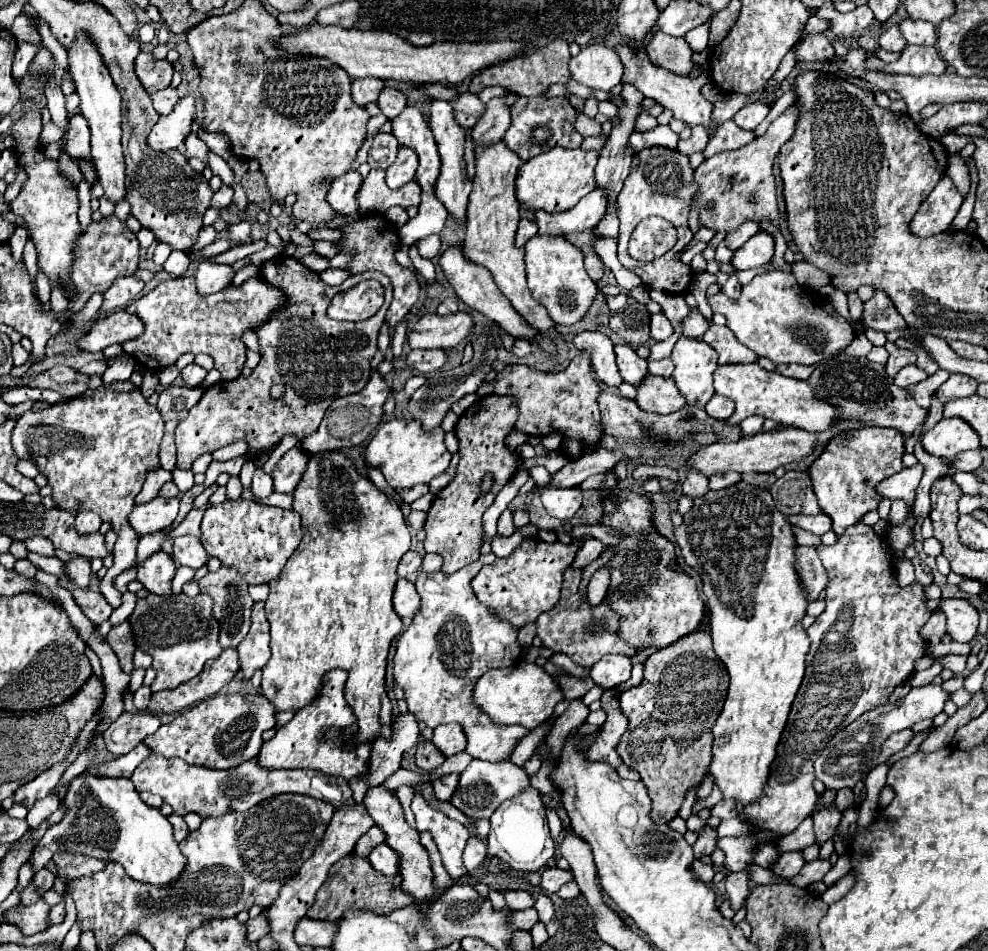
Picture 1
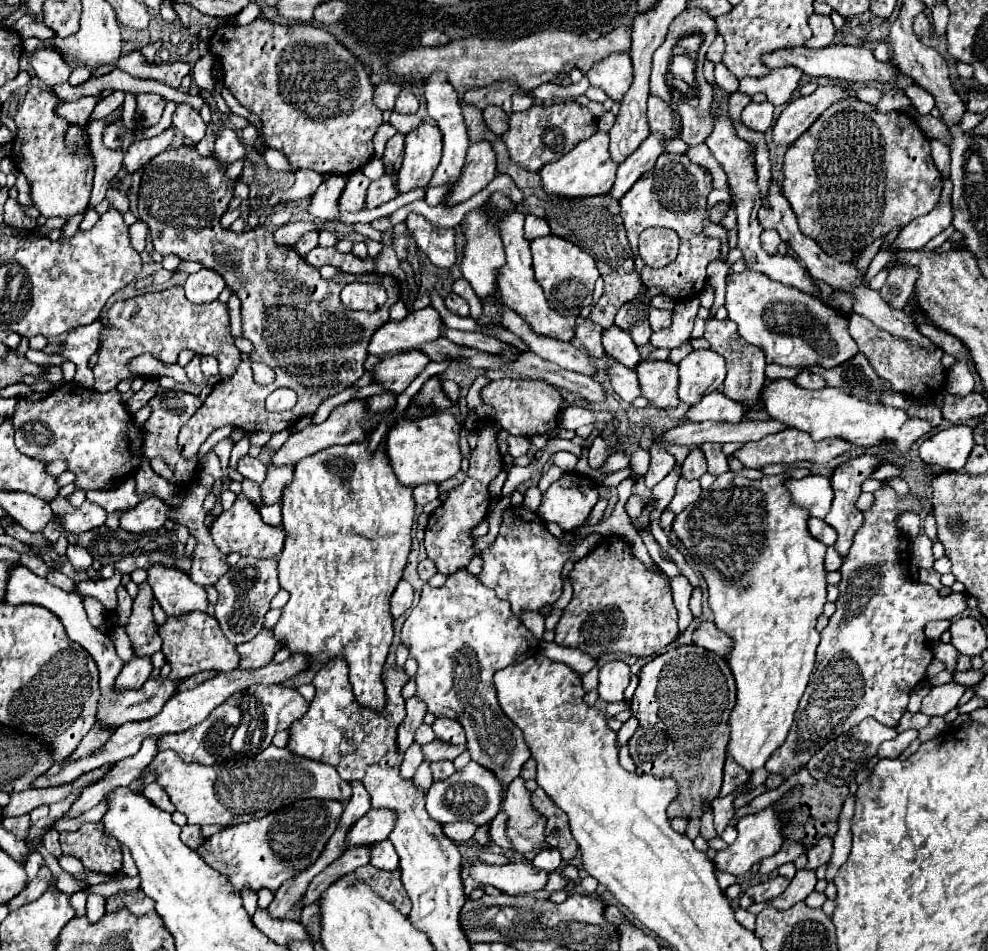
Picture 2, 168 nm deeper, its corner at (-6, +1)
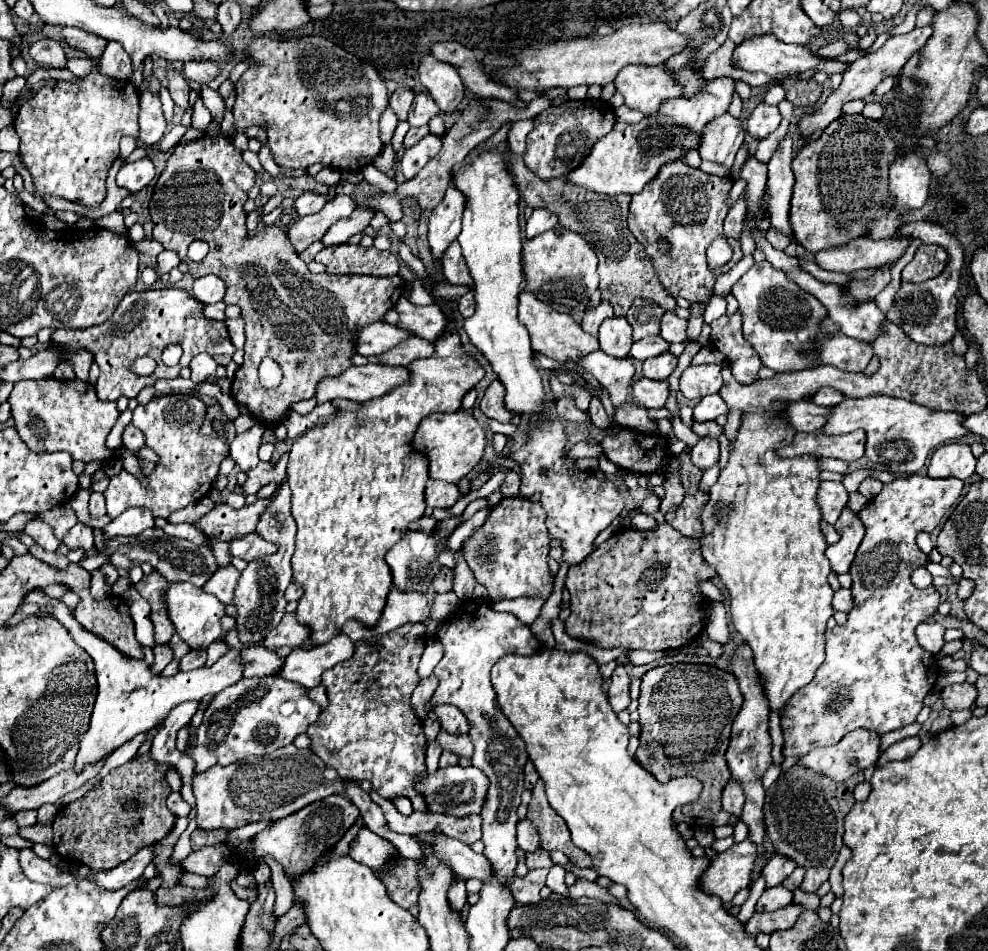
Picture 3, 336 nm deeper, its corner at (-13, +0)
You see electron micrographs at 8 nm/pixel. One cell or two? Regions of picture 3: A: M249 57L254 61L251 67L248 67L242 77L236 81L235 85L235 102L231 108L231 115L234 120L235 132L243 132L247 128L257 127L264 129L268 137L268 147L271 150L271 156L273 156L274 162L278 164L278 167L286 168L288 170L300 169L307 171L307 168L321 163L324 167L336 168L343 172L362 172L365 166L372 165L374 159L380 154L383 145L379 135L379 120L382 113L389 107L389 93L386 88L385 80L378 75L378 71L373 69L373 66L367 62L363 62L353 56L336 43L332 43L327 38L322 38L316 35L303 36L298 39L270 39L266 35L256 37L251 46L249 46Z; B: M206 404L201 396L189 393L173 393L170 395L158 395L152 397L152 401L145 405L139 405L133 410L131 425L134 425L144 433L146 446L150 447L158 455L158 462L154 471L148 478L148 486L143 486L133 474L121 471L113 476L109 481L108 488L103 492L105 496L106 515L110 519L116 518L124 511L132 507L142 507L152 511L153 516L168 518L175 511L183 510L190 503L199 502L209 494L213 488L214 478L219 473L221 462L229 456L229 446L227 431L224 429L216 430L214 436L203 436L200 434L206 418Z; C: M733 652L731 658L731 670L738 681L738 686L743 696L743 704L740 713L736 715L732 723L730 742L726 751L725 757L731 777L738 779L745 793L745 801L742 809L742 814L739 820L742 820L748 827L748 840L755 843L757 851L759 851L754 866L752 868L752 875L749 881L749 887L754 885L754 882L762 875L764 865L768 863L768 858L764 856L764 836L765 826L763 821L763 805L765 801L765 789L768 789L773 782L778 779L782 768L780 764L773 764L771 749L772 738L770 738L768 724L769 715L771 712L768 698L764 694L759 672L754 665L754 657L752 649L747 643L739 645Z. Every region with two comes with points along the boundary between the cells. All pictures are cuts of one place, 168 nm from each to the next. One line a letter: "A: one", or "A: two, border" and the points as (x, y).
A: one
B: one
C: two, border (771, 762), (761, 778), (761, 783), (765, 788)

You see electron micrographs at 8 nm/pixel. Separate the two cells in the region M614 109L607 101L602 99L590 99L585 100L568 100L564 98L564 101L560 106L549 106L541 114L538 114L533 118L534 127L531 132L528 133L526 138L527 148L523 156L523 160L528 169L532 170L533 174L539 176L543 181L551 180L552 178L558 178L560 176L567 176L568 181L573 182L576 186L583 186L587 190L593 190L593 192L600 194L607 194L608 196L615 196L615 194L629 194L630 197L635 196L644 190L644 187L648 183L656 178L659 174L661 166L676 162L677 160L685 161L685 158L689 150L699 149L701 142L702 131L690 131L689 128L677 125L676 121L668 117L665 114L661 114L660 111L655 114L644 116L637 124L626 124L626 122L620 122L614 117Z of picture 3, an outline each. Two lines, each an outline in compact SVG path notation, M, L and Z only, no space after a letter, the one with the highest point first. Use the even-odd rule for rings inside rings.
M564 98L560 106L549 106L533 118L534 127L526 138L527 148L523 156L526 167L543 181L567 176L584 163L594 144L612 131L617 122L614 115L610 103L602 99Z
M660 111L644 116L637 124L617 121L612 131L594 144L584 163L567 174L568 181L608 196L635 196L656 178L661 166L677 160L685 161L689 150L699 149L701 135L702 131L692 132L689 128L679 126L676 121Z

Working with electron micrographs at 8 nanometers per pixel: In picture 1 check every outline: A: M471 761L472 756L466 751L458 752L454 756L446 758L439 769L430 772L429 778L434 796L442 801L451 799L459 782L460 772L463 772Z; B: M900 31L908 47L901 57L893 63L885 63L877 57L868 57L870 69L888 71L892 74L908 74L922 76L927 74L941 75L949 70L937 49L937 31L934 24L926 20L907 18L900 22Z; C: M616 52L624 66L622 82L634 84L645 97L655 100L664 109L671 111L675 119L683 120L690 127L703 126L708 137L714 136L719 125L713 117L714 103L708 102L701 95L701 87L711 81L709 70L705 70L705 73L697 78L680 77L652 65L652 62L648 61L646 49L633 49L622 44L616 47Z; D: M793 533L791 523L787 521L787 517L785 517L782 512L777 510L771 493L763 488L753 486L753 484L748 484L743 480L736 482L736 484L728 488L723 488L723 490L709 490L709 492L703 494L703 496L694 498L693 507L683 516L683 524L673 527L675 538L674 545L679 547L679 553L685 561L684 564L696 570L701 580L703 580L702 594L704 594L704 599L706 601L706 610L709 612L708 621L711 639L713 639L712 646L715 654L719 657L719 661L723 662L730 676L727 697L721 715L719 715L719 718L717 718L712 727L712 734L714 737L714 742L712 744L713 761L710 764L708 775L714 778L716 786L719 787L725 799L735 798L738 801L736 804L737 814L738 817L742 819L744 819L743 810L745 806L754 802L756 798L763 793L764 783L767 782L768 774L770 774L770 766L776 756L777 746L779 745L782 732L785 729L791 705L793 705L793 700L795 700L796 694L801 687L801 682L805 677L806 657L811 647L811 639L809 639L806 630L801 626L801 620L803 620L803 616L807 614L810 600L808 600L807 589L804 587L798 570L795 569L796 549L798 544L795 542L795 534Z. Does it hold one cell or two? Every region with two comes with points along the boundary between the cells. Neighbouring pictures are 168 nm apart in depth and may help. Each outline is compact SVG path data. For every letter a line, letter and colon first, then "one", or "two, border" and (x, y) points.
A: two, border (459, 774), (455, 772), (442, 773), (430, 779)
B: two, border (908, 45), (918, 44), (936, 47)
C: one
D: one

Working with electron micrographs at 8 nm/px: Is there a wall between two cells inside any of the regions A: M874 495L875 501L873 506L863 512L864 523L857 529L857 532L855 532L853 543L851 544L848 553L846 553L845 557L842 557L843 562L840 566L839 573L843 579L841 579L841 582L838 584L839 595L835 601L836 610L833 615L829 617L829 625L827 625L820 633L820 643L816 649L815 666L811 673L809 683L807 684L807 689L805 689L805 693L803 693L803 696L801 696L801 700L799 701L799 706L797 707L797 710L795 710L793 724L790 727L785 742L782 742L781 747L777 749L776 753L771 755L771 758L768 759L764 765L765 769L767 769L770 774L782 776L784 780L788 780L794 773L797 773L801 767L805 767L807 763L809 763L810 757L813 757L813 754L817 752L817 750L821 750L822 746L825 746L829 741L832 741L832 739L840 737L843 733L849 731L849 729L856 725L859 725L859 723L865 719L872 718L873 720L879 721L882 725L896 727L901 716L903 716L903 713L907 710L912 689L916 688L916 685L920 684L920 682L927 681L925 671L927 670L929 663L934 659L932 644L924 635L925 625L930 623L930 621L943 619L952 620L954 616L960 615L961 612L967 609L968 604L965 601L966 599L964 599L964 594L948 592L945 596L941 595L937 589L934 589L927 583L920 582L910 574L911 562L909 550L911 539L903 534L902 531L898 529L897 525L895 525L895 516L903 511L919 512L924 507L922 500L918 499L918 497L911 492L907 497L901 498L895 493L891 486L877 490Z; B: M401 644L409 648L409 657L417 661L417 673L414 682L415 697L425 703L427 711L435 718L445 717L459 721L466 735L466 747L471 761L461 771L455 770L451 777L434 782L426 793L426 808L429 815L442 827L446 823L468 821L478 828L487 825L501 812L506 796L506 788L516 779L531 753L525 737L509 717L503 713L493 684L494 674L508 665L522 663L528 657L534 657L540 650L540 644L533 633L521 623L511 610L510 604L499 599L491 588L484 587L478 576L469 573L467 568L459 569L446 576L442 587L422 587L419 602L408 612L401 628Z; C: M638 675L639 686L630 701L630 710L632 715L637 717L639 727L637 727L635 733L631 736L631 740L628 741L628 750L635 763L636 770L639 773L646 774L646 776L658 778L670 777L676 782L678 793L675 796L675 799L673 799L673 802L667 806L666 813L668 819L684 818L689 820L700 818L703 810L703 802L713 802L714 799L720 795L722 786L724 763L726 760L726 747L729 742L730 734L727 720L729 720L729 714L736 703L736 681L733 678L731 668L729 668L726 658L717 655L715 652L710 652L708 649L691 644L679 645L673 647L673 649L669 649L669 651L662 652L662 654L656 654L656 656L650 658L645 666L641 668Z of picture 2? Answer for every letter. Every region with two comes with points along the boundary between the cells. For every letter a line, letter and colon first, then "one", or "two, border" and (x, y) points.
A: one
B: two, border (471, 760), (491, 771), (505, 788)
C: one

